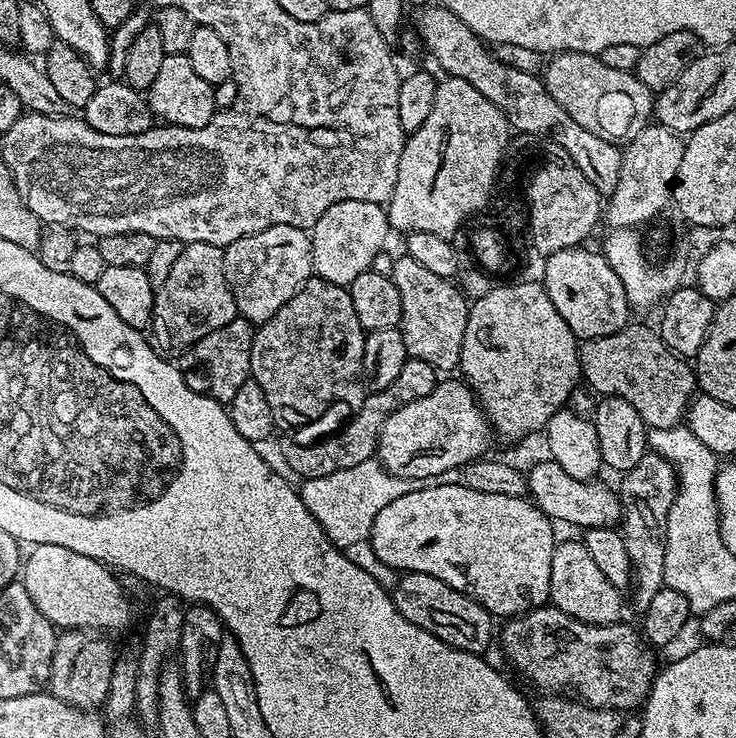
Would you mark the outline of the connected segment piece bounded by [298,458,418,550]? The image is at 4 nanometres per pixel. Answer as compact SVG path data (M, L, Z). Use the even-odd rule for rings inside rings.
M373 458L347 470L305 480L298 491L303 504L314 514L315 520L322 526L327 537L337 548L347 550L353 544L371 537L374 518L385 506L394 502L395 498L413 492L416 487L417 481L390 474L377 459Z

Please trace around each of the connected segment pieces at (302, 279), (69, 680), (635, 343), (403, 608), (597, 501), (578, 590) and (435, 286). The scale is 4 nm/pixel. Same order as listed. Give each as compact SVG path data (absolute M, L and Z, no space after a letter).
M270 226L258 234L246 234L224 249L224 269L237 313L259 326L274 318L300 287L313 279L311 238L305 229L294 226Z
M82 628L61 631L56 638L52 677L47 682L52 695L75 708L99 709L108 696L110 678L114 674L114 662L118 655L117 649L112 649L108 640L111 639L107 635Z
M636 322L613 335L581 341L579 364L581 377L593 393L626 399L649 429L681 423L698 386L693 365L669 350L655 327Z
M406 572L390 591L394 606L398 606L398 614L402 614L406 622L414 622L414 626L434 634L434 638L446 642L452 648L484 654L487 653L487 648L494 644L492 613L487 612L474 598L454 590L454 586L446 586L446 582L430 574Z
M543 458L532 469L527 469L528 496L532 503L548 515L549 520L564 524L573 524L579 530L590 528L611 528L622 520L620 497L604 484L596 484L595 479L579 480L570 478L562 466L558 466L550 458Z
M561 539L554 550L554 558L550 558L550 594L548 599L551 607L562 610L562 614L570 614L578 622L587 624L615 624L620 616L621 589L616 588L602 574L602 570L590 559L590 550L586 550L583 539Z
M407 254L395 257L391 277L402 299L399 329L406 342L409 357L430 362L430 366L434 366L437 373L455 373L460 367L462 338L466 338L469 301L452 280L438 278L438 274L425 270Z

